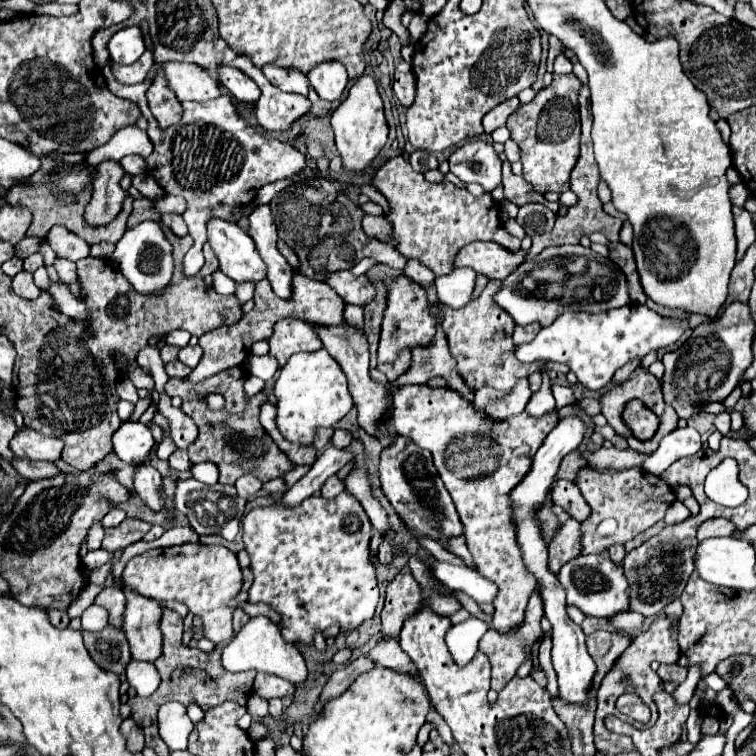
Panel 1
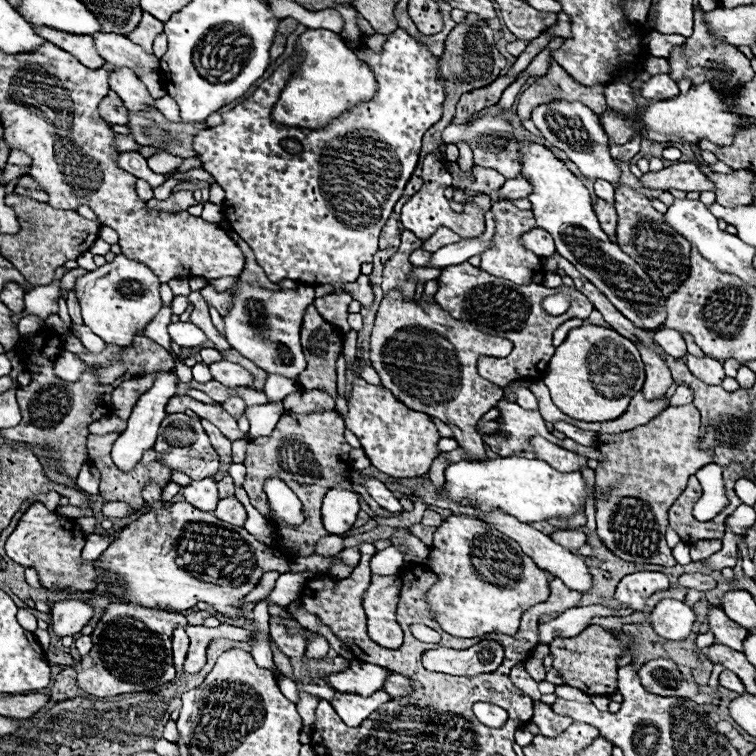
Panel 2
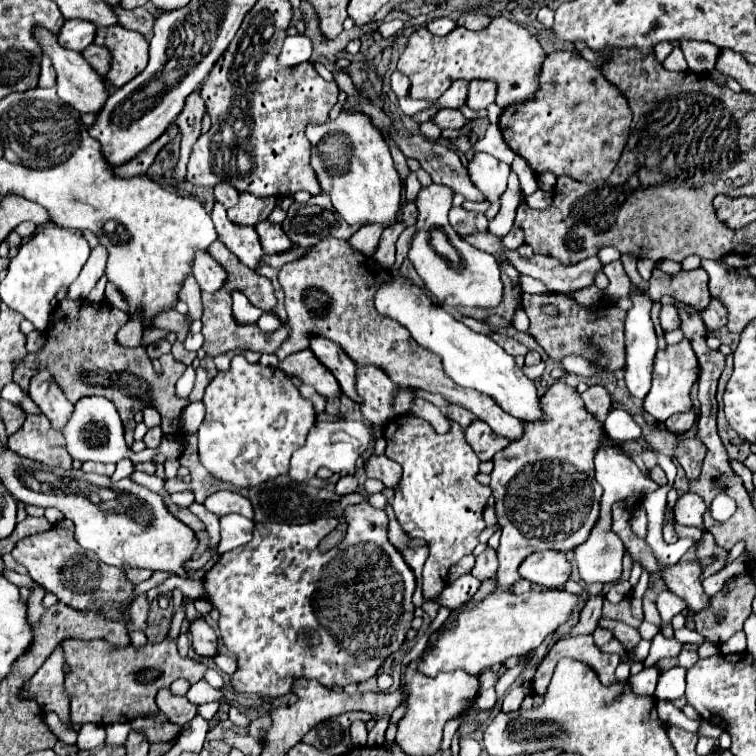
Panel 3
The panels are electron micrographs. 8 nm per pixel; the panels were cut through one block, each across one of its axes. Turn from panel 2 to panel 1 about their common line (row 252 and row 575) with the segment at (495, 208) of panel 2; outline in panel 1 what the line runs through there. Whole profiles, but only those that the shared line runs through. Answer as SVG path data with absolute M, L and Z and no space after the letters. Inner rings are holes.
M408 384L408 386L392 388L392 404L394 404L394 422L392 422L394 430L400 436L408 436L420 448L432 452L434 466L458 508L466 532L466 544L478 564L478 572L486 580L492 580L498 586L496 600L492 602L496 608L492 628L496 628L498 632L508 632L508 628L516 628L516 624L524 620L524 608L528 604L532 590L536 588L536 578L524 568L520 556L516 526L512 524L510 490L516 488L516 484L520 484L520 480L526 476L528 468L532 466L532 456L542 446L550 430L558 424L558 408L546 412L540 418L530 416L524 410L522 414L510 416L500 422L500 420L490 420L484 414L484 410L478 410L474 402L464 400L464 396L460 396L458 392L450 388L430 388L426 384Z

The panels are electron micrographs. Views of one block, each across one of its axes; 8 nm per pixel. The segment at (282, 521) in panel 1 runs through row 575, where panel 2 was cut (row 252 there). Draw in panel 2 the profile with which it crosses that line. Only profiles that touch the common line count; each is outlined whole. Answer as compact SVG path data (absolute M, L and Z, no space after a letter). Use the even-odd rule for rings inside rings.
M394 30L382 46L382 54L366 48L364 40L348 42L368 62L378 80L378 94L364 106L352 108L324 130L296 130L272 124L272 106L294 70L294 60L286 60L264 80L256 92L230 112L224 112L220 126L202 130L194 138L194 150L216 184L224 188L224 212L234 232L254 250L256 262L272 282L284 278L304 284L346 284L356 282L360 266L372 262L378 250L378 236L388 222L396 200L412 176L422 148L424 132L442 116L444 84L436 70L436 56L406 30Z

